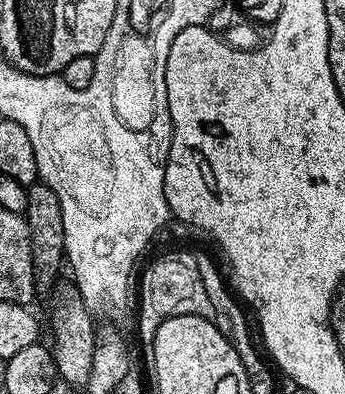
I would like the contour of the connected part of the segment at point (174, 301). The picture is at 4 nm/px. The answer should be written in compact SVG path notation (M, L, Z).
M170 250L159 258L154 258L146 266L142 274L142 287L137 287L136 302L138 298L138 338L146 345L146 348L153 347L156 328L164 324L172 316L200 316L201 318L213 319L214 309L212 300L208 300L208 291L204 289L204 280L200 280L200 268L196 268L196 260L191 251Z

